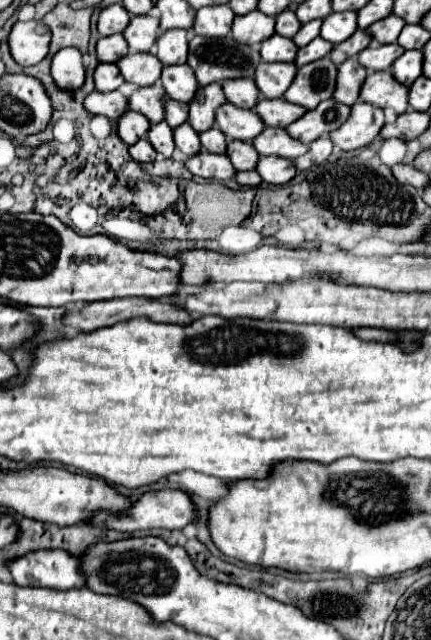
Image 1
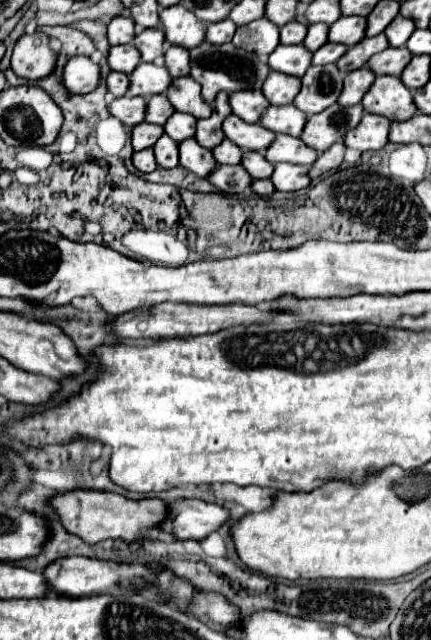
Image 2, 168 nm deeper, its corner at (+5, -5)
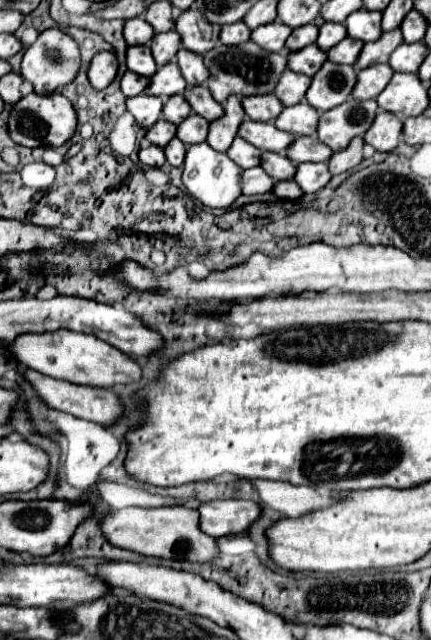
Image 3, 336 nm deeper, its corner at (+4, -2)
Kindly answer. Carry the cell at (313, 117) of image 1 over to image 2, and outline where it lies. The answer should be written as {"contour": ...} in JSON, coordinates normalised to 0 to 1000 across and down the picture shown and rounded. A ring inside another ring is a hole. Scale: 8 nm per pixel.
{"contour":[[[777,161],[763,170],[754,170],[735,180],[722,180],[712,186],[698,217],[708,217],[708,223],[717,230],[726,230],[735,239],[749,239],[773,223],[796,217],[810,202],[828,198],[842,177],[847,177],[847,170],[838,167],[838,161],[819,164],[819,167],[796,167],[796,164]]]}

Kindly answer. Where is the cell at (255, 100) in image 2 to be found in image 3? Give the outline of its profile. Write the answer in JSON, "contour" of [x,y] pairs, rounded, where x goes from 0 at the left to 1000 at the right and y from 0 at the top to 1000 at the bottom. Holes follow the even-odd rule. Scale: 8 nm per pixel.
{"contour":[[[594,147],[594,150],[571,150],[561,153],[561,166],[566,175],[580,188],[594,191],[626,191],[645,181],[645,175],[654,175],[654,159],[636,150],[636,147]]]}

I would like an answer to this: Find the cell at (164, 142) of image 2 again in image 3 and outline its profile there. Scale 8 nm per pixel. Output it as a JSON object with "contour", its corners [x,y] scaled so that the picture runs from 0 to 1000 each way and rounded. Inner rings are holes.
{"contour":[[[399,216],[399,219],[381,228],[381,241],[385,241],[390,256],[399,256],[399,259],[422,259],[427,241],[432,241],[432,228],[427,228],[413,216]]]}

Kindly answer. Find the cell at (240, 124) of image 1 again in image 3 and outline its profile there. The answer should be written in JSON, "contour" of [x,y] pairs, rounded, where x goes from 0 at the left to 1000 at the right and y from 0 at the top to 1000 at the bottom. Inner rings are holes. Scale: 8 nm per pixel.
{"contour":[[[566,188],[552,200],[552,213],[594,228],[599,234],[622,234],[622,238],[654,238],[682,219],[677,209],[645,203],[631,191],[594,194],[589,188]]]}

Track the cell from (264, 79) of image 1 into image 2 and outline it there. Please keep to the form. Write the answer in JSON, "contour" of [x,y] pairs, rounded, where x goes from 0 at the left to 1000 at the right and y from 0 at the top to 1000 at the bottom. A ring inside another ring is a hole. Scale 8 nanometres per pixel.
{"contour":[[[629,111],[615,133],[610,133],[610,148],[633,164],[671,164],[689,152],[694,139],[698,139],[694,120],[675,120],[675,117],[661,117],[661,114]]]}

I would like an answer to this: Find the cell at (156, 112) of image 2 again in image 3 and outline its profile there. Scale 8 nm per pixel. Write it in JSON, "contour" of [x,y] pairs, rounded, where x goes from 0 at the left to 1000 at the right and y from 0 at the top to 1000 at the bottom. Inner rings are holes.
{"contour":[[[404,147],[394,150],[385,159],[381,159],[381,169],[376,169],[376,181],[381,188],[399,191],[399,194],[418,194],[432,181],[441,181],[445,169],[432,166],[432,156],[422,147]]]}

